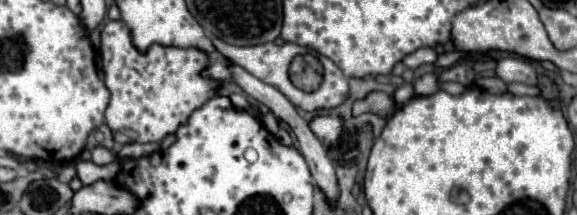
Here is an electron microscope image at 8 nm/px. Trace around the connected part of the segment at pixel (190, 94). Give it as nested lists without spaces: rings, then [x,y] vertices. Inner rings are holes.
[[[118,19],[118,21],[108,21],[102,27],[100,33],[100,55],[102,55],[102,64],[104,72],[104,82],[110,89],[110,103],[108,103],[108,127],[114,133],[114,141],[118,145],[126,143],[148,143],[148,141],[162,141],[166,135],[176,133],[188,117],[200,109],[208,99],[218,95],[220,81],[204,77],[202,71],[208,67],[208,55],[202,49],[190,47],[164,47],[164,45],[150,45],[146,51],[140,51],[132,43],[132,31],[128,25]]]

